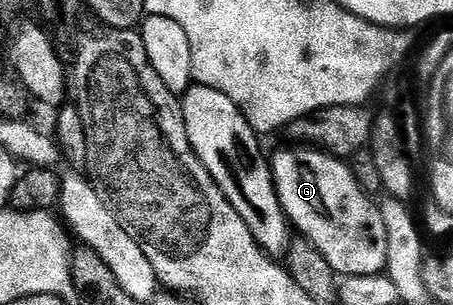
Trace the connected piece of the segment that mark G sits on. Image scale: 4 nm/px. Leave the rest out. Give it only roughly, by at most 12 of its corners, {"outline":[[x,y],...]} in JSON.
{"outline":[[271,153],[288,223],[341,277],[388,267],[386,222],[343,159]]}

